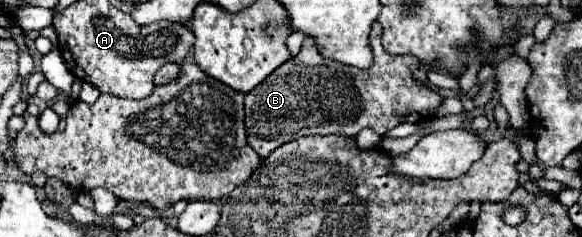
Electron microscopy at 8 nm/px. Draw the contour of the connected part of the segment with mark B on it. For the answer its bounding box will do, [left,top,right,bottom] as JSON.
[245,22,443,158]

